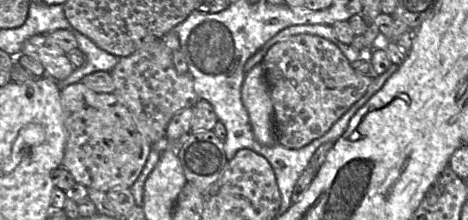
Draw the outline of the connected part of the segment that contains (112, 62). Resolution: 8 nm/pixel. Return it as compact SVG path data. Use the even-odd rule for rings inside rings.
M72 30L78 42L78 49L85 55L84 64L74 69L74 71L64 80L56 81L62 88L78 83L81 79L96 71L110 72L118 63L119 57L99 48L92 40L78 31Z

